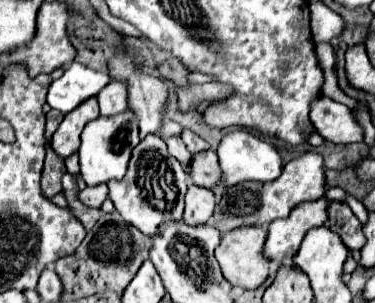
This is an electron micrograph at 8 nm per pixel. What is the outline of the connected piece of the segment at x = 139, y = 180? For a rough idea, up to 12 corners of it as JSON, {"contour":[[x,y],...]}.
{"contour":[[146,136],[124,180],[120,216],[146,236],[180,220],[188,174],[166,142]]}

